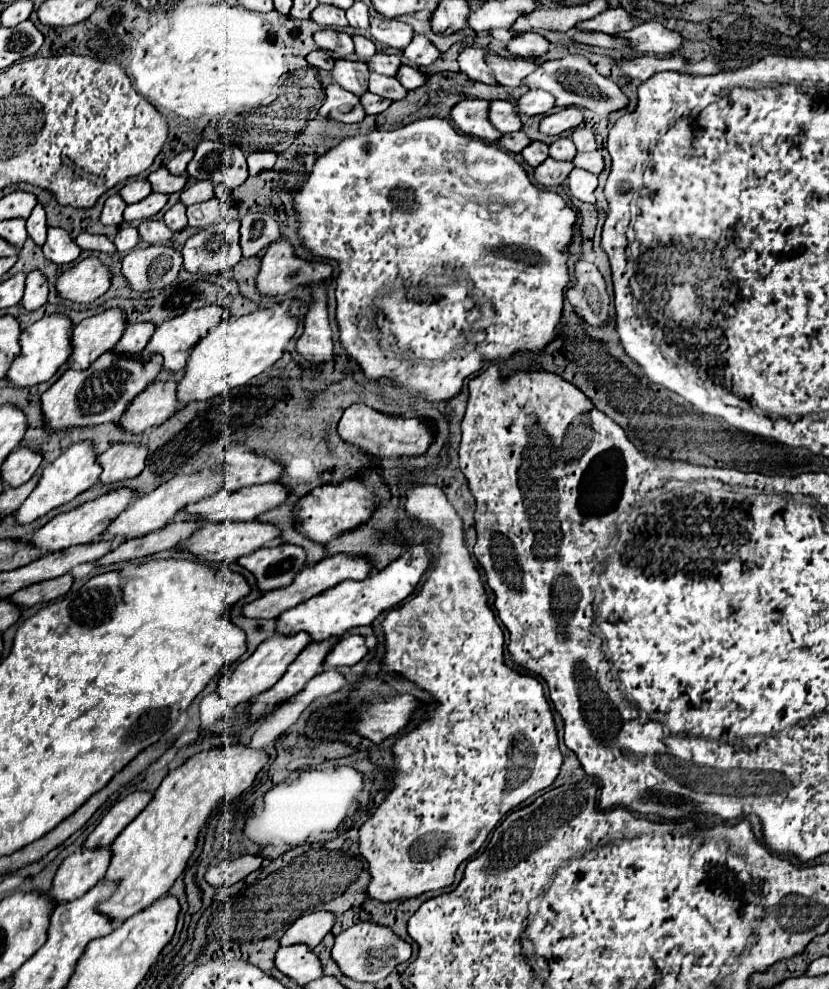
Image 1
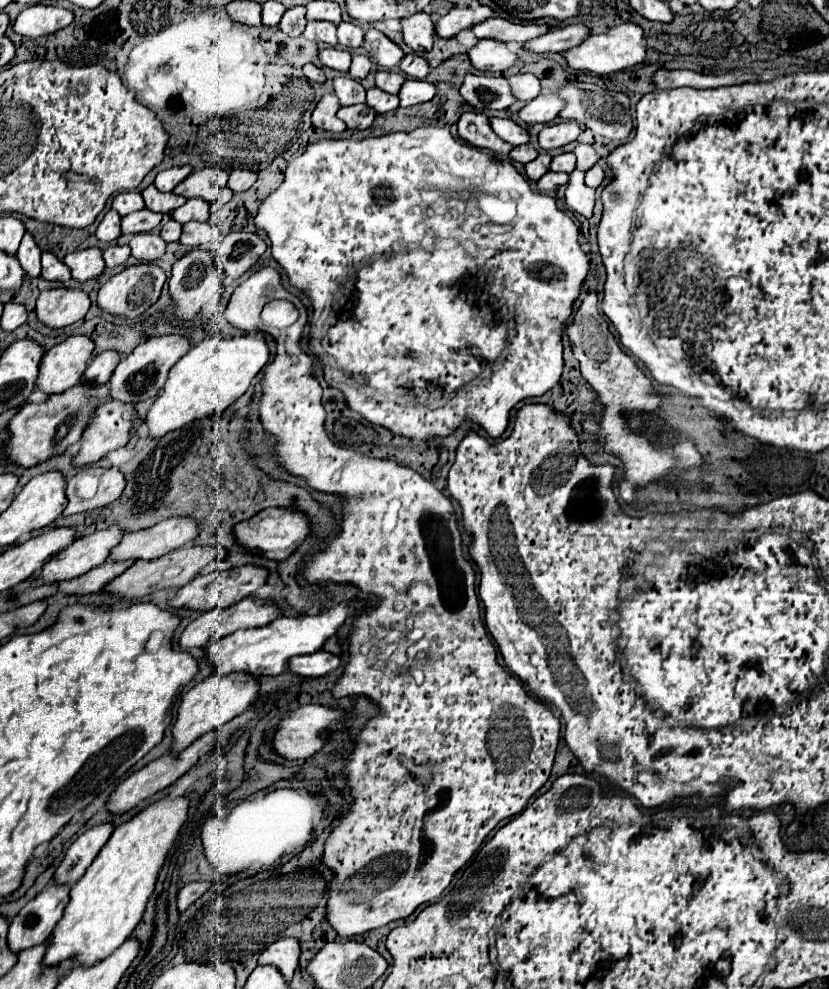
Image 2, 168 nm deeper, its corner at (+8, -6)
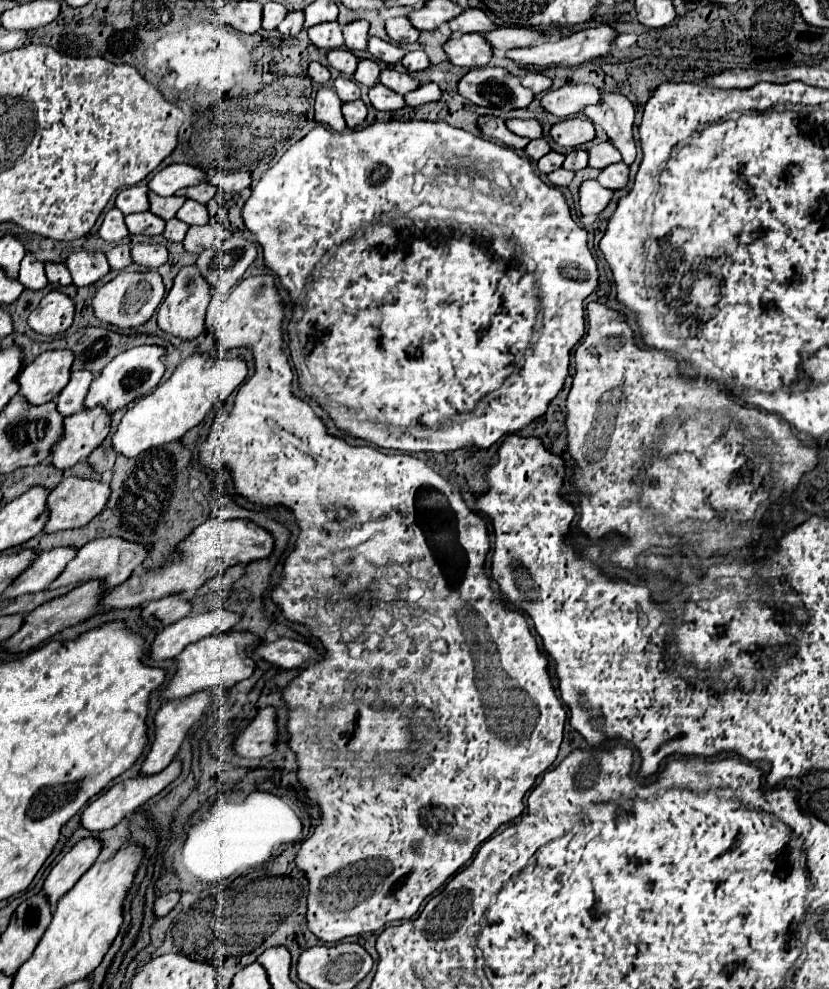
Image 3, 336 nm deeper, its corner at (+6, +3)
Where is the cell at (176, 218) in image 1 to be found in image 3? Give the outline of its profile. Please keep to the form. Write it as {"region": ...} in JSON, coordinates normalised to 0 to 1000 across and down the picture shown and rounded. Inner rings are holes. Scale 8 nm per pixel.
{"region":[[[207,220],[200,224],[200,233],[198,233],[198,241],[205,245],[220,245],[224,239],[227,229],[220,226],[215,220]]]}

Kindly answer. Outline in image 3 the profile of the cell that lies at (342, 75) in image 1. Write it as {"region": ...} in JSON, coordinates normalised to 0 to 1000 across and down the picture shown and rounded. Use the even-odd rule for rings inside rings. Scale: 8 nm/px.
{"region":[[[417,77],[405,79],[403,89],[405,89],[405,95],[410,97],[413,103],[427,103],[427,101],[434,101],[434,87],[432,87],[432,83],[425,81],[425,79],[417,79]]]}

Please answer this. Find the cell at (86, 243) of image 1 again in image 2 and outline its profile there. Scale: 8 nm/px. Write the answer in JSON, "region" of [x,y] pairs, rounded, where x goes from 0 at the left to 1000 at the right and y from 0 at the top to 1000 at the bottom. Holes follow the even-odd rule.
{"region":[[[106,250],[87,254],[77,260],[77,266],[87,272],[87,280],[94,284],[104,284],[111,280],[118,280],[125,274],[125,262],[123,252]]]}

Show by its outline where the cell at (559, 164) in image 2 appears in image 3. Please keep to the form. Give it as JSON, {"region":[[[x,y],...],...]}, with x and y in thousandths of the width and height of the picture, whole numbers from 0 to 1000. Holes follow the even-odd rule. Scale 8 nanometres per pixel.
{"region":[[[692,150],[692,152],[683,158],[683,162],[680,162],[678,168],[685,170],[685,172],[690,172],[690,174],[697,174],[697,172],[707,170],[707,168],[709,168],[709,154],[702,152],[702,150]]]}

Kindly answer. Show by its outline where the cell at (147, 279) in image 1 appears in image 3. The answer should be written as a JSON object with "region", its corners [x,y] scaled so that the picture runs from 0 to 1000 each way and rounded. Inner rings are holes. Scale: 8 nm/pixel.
{"region":[[[145,275],[138,283],[118,291],[111,303],[111,311],[113,320],[121,326],[142,330],[147,334],[157,334],[176,328],[186,317],[186,313],[193,309],[195,301],[198,301],[198,287],[191,275]]]}

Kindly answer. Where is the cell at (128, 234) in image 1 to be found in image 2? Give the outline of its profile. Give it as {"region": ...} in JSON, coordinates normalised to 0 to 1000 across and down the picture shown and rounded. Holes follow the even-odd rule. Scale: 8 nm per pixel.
{"region":[[[133,248],[125,254],[125,264],[128,264],[130,272],[138,272],[138,270],[152,266],[154,260],[157,260],[157,250],[154,248]]]}

